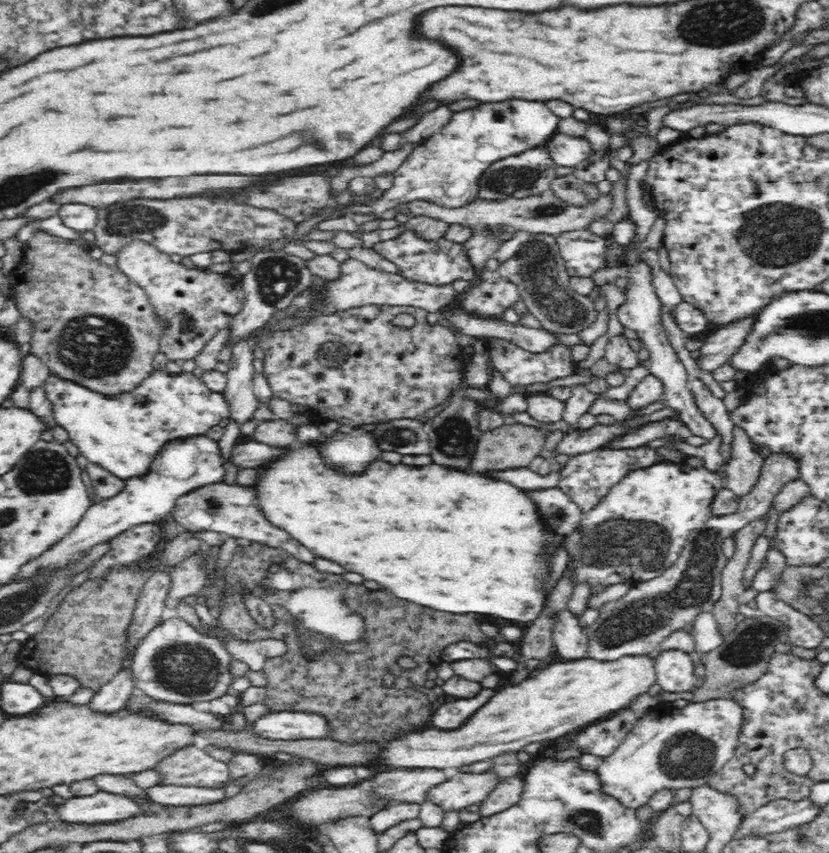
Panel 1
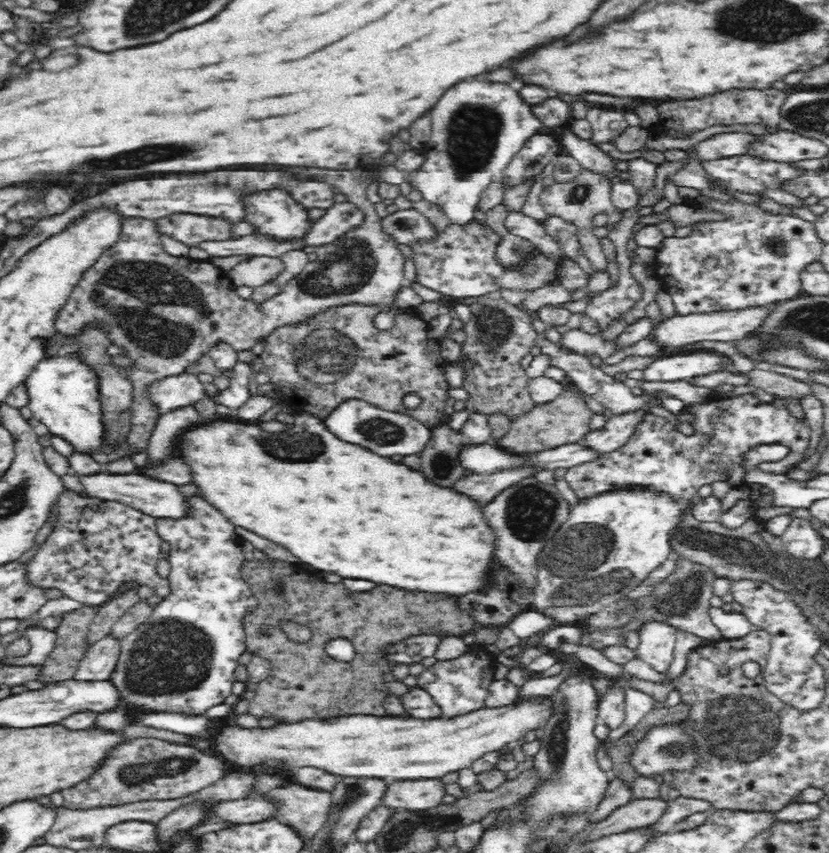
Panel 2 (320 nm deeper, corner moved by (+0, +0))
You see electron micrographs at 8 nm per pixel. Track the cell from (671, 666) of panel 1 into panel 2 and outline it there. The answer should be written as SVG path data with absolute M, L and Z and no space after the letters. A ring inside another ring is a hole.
M650 623L640 630L639 636L638 657L656 672L666 675L673 662L675 647L682 642L677 633L667 624Z

